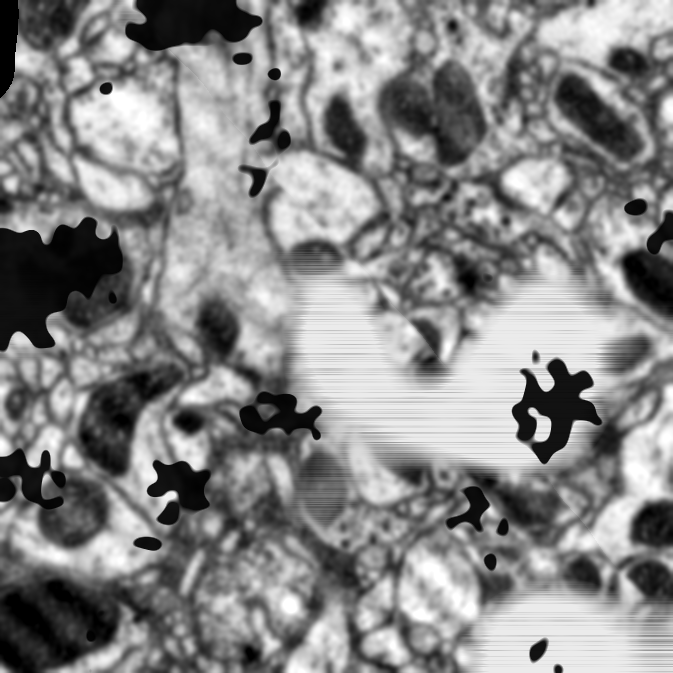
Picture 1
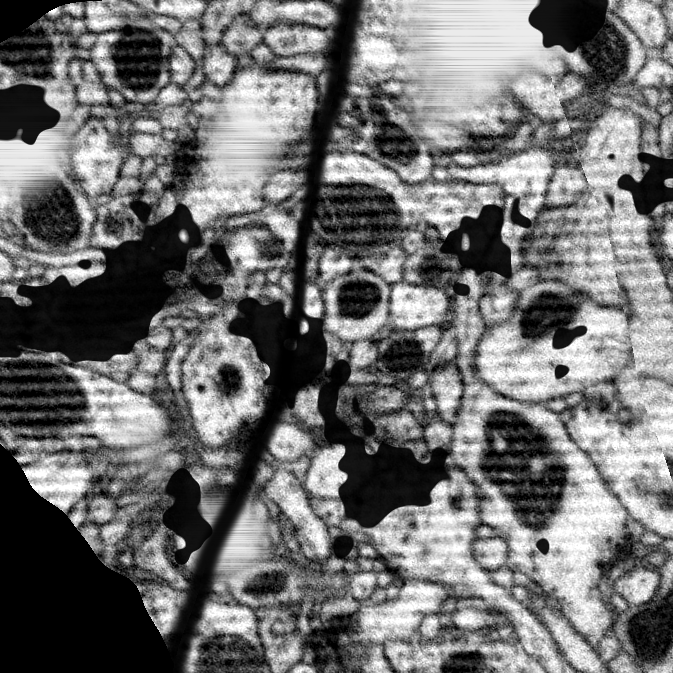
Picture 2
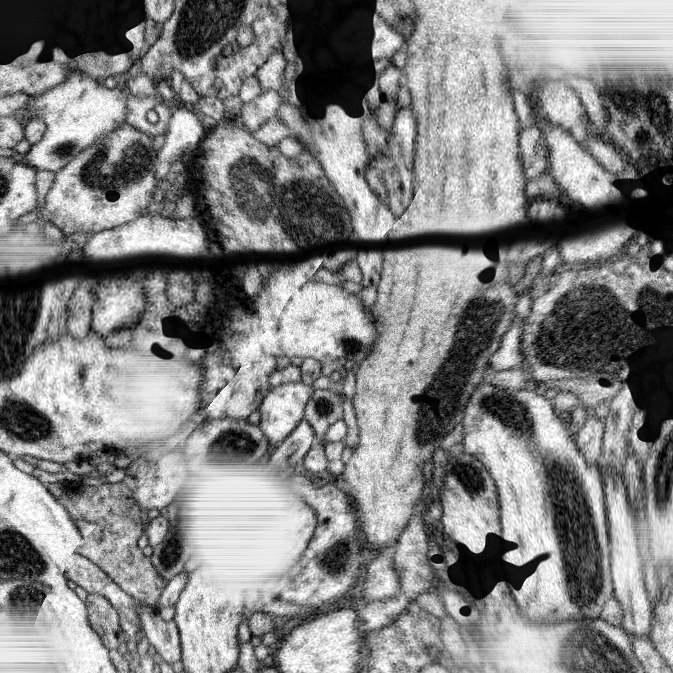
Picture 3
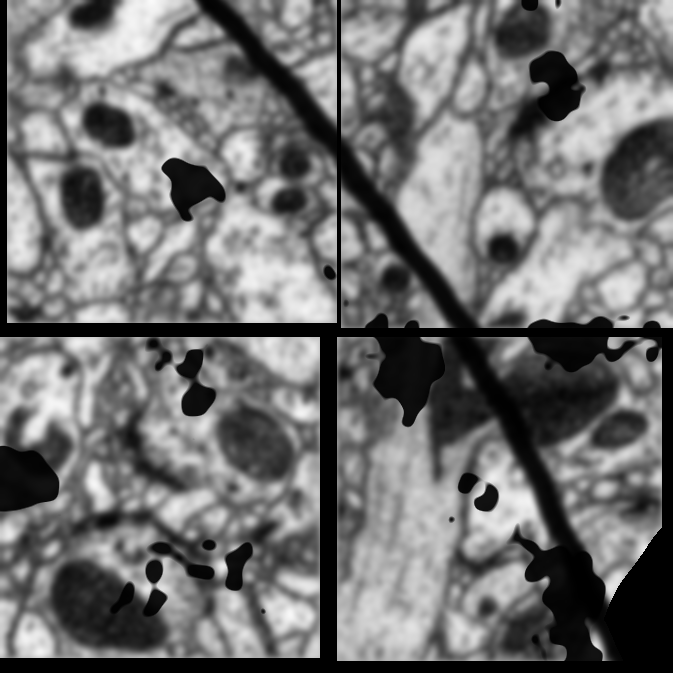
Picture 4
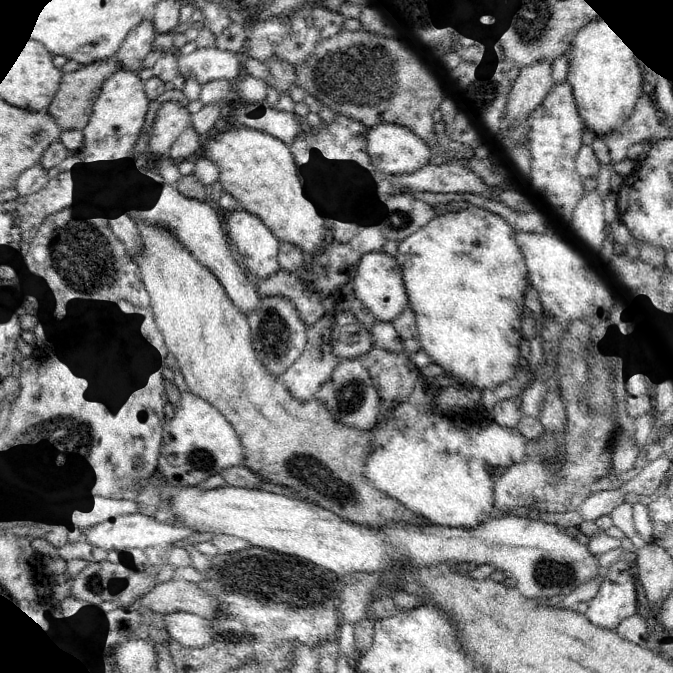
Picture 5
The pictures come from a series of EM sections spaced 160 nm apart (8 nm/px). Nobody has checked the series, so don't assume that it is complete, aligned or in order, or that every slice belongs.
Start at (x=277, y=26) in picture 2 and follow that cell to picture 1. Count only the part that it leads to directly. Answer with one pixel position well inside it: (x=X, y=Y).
(x=388, y=646)

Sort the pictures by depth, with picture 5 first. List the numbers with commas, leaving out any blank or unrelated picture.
5, 4, 3, 1, 2

